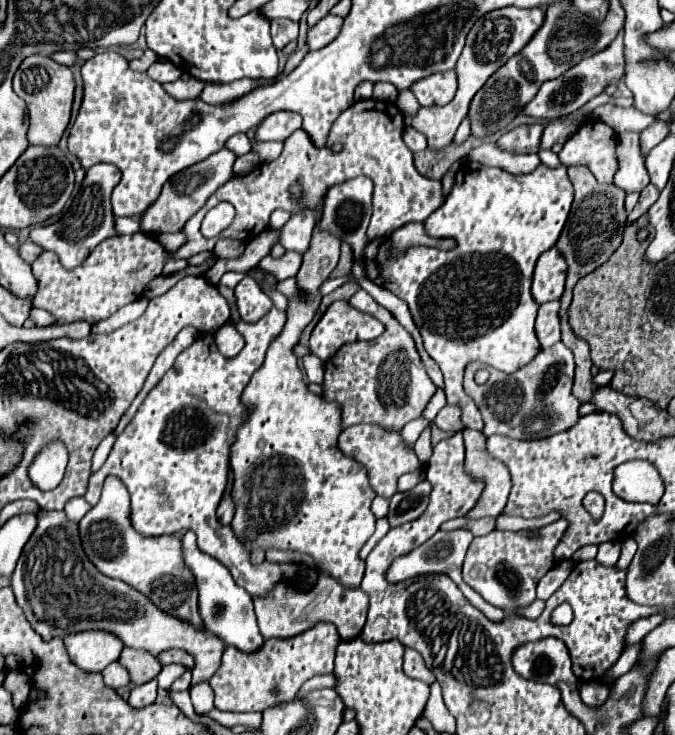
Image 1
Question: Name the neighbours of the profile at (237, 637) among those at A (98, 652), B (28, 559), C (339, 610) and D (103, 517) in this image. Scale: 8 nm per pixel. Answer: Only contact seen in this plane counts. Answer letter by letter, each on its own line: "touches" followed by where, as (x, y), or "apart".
A: apart
B: touches (215, 635)
C: touches (256, 619)
D: touches (193, 579)

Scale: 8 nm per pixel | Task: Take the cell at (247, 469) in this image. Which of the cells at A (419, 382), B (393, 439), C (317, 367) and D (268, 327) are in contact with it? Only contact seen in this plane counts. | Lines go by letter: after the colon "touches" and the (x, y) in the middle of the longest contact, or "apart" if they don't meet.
A: touches (339, 407)
B: touches (357, 463)
C: touches (304, 377)
D: touches (245, 388)

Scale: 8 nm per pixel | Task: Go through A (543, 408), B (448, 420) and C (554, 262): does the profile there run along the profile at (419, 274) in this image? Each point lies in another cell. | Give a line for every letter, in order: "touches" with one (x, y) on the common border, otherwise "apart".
A: touches (515, 370)
B: touches (461, 413)
C: touches (532, 276)

